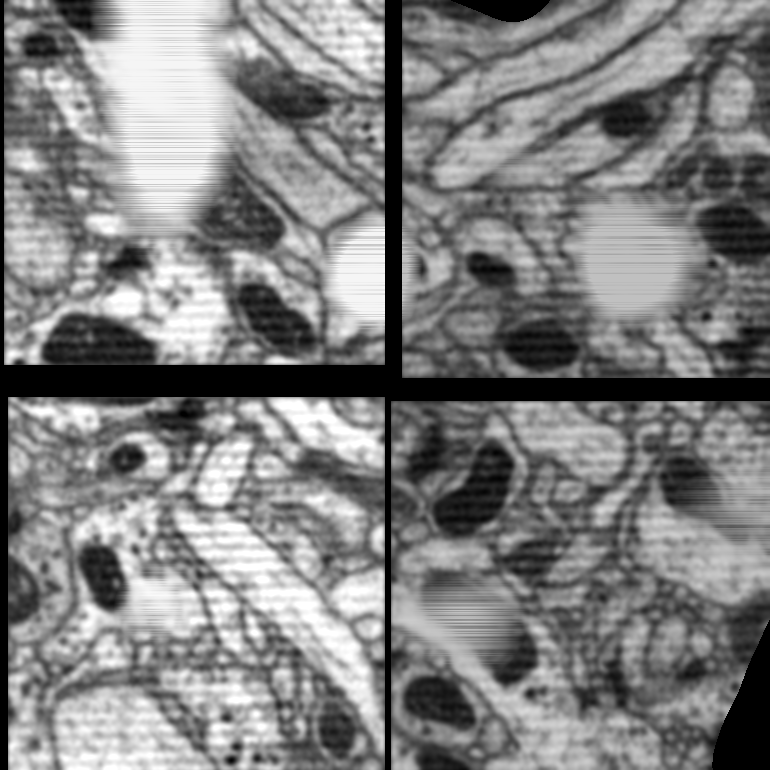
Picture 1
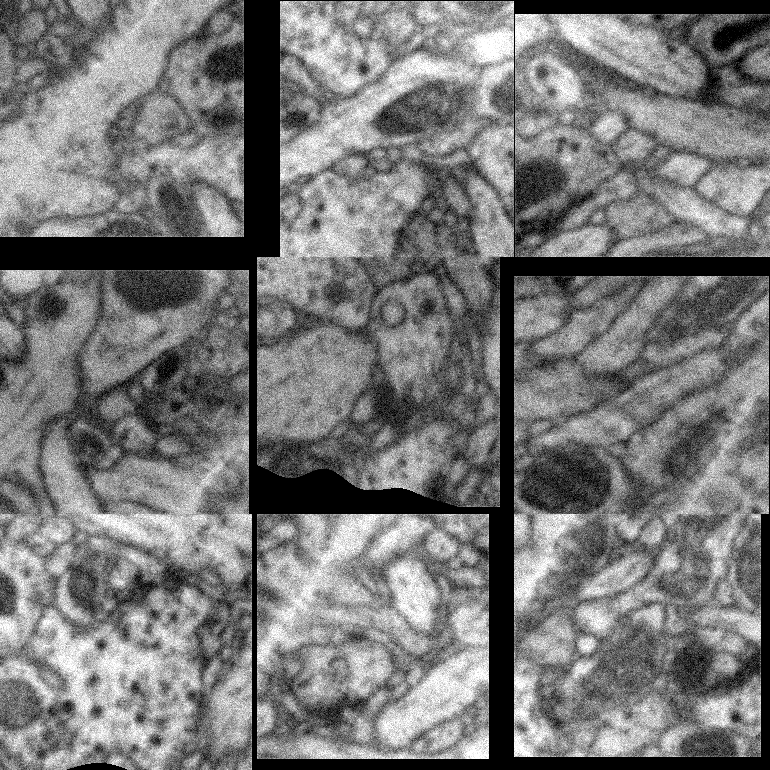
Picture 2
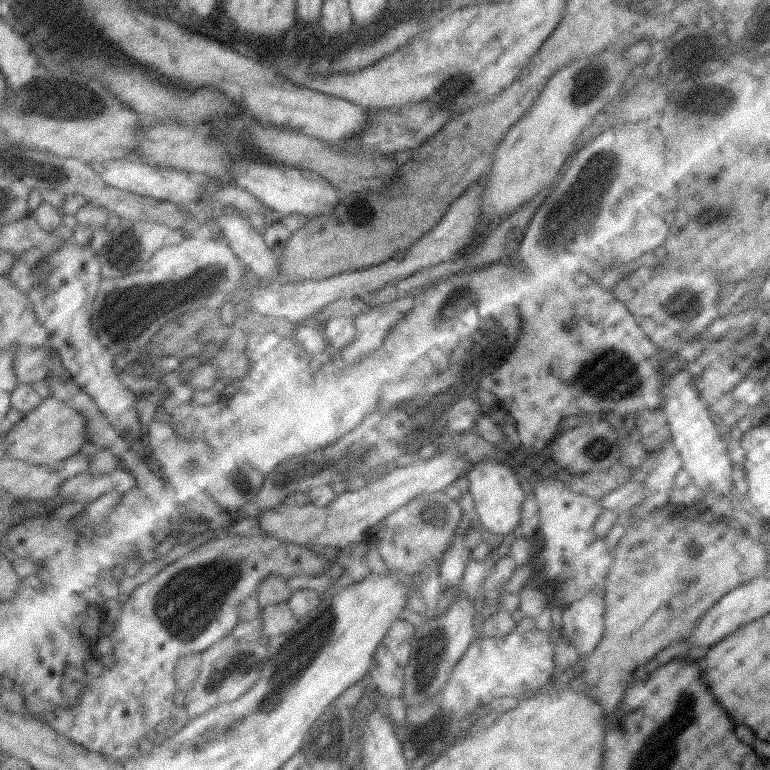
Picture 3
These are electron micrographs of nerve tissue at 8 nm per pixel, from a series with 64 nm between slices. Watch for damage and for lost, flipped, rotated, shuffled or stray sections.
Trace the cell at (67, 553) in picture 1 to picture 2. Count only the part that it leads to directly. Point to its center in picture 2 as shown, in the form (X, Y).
(431, 255)

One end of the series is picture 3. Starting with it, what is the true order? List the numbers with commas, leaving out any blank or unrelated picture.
3, 1, 2

